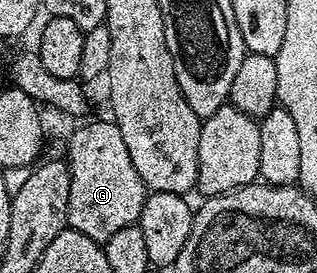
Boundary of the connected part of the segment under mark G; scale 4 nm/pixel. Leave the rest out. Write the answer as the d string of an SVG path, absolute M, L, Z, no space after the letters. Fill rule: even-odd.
M86 123L76 128L70 135L64 158L70 165L72 181L66 214L70 229L105 245L112 233L137 224L148 192L140 181L140 173L136 173L136 165L132 165L132 157L128 157L128 145L124 145L124 137L120 137L115 123Z

